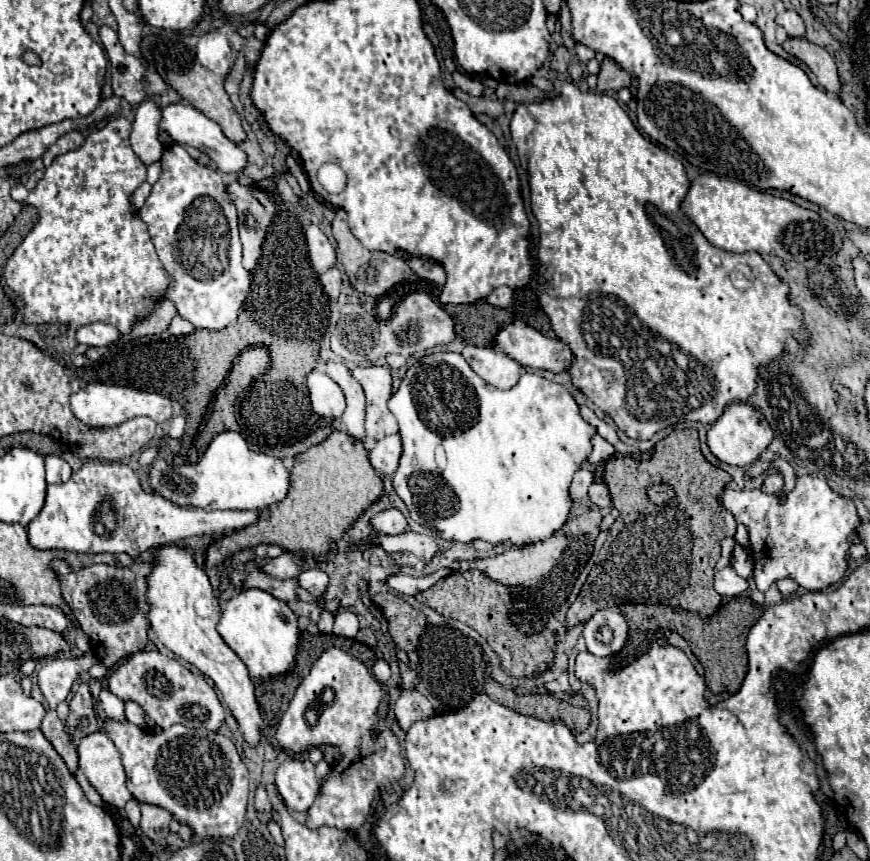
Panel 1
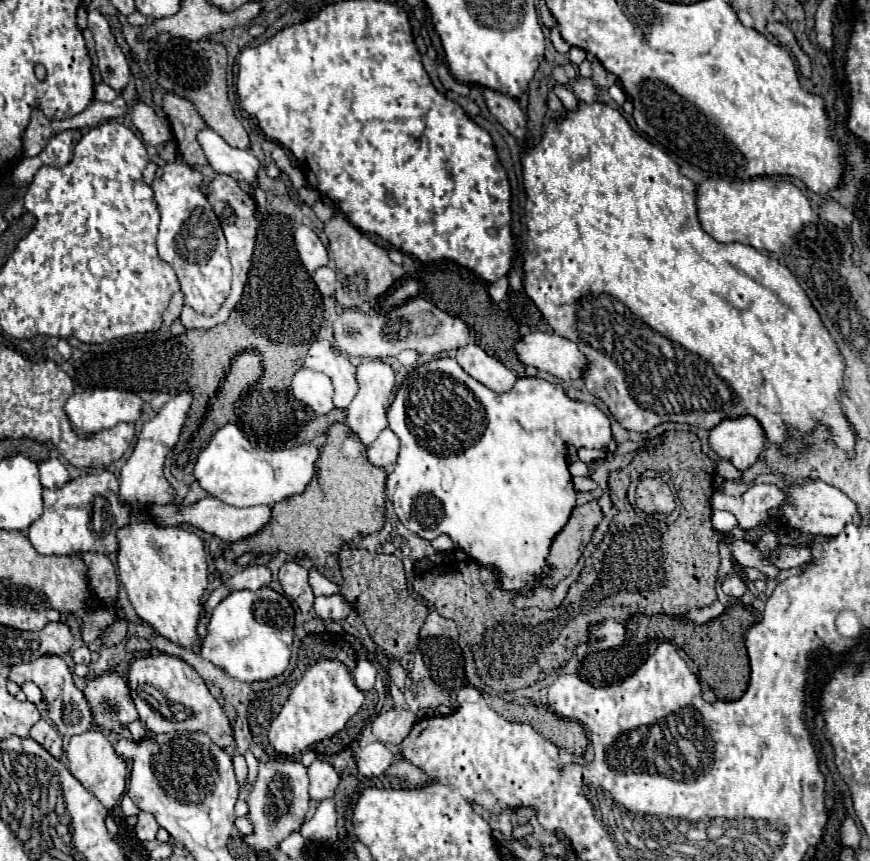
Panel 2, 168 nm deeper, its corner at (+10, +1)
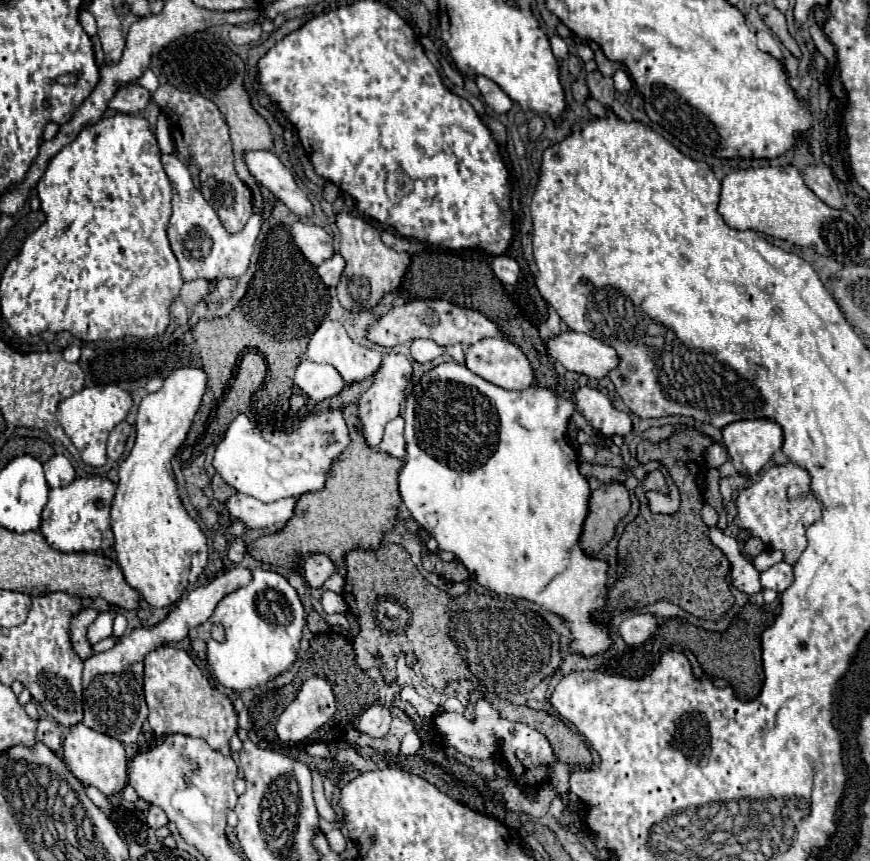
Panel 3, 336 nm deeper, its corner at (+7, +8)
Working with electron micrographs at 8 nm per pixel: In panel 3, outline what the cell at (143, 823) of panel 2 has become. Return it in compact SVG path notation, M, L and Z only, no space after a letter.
M150 806L148 816L146 816L146 822L148 822L148 826L150 826L152 830L156 830L156 828L160 828L160 826L166 826L166 824L168 824L168 818L166 818L166 814L164 814L162 808Z

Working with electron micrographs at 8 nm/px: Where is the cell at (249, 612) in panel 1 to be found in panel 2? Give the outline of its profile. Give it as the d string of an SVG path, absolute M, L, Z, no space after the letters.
M261 587L257 591L235 591L215 607L207 625L207 635L201 641L199 655L215 667L221 667L237 681L269 681L283 675L289 665L293 621L295 613L291 603L271 587Z

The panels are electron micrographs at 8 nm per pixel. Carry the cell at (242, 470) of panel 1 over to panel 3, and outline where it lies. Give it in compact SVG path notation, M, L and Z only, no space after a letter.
M330 410L308 416L294 432L262 434L244 414L236 416L228 426L226 436L218 442L212 466L222 480L236 492L254 496L262 502L276 502L282 498L298 498L306 492L320 490L326 480L326 472L334 458L348 446L348 428L342 418L342 410Z

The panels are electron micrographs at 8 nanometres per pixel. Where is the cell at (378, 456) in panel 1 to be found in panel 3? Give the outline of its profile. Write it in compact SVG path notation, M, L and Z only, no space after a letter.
M402 416L390 420L386 424L386 432L384 432L384 438L378 446L380 452L386 452L394 458L400 458L404 460L406 458L406 448L404 448L404 420Z

